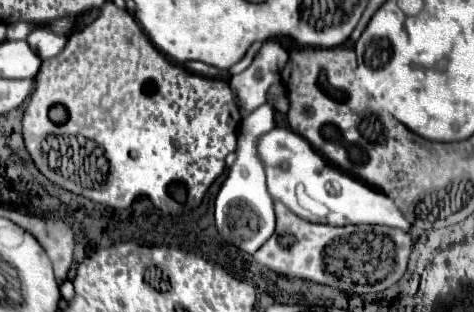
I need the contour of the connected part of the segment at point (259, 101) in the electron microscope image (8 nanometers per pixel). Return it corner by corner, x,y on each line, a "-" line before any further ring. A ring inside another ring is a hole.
266,40
252,66
230,78
228,84
240,102
244,118
266,102
266,92
274,82
280,82
280,72
286,62
288,52
276,40

